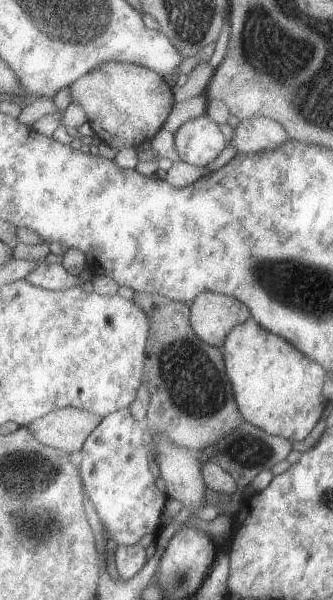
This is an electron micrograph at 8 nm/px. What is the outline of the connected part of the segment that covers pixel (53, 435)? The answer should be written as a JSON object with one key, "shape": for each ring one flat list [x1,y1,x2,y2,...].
{"shape":[[69,407,58,409,30,425,34,435,47,446,64,451,83,451,90,436,102,425,104,417,92,411]]}

